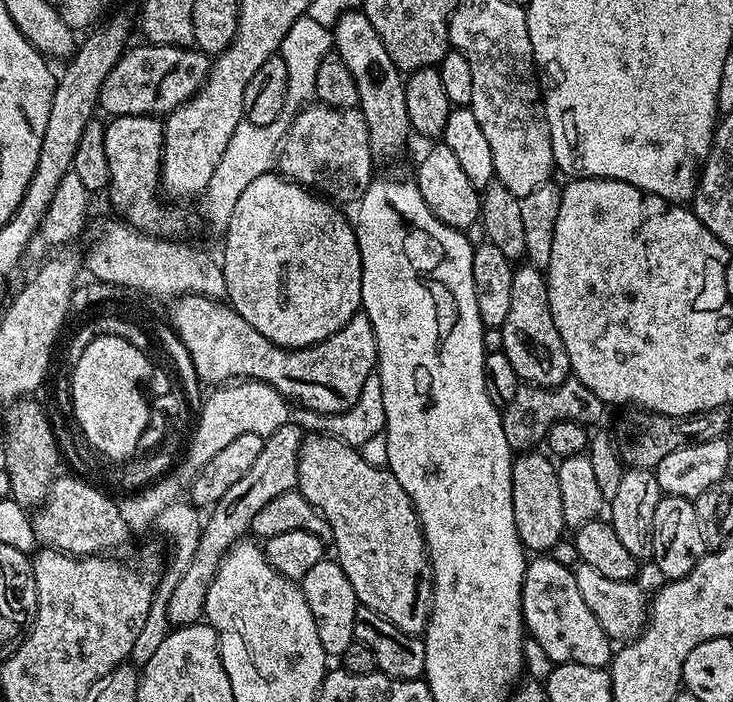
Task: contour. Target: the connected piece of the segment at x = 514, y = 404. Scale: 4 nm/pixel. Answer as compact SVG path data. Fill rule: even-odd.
M575 378L563 380L556 388L537 388L535 386L521 386L518 394L510 398L508 404L502 408L502 430L506 430L506 442L517 453L526 452L543 445L548 438L550 426L554 422L573 420L585 426L596 426L604 416L606 405L590 386L582 386L582 382Z

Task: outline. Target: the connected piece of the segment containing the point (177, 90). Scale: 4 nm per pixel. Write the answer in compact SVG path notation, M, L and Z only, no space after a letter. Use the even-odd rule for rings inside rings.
M140 42L137 48L125 50L110 74L106 74L100 87L99 107L105 108L109 117L163 117L182 106L203 86L209 67L210 57L195 46L179 48Z

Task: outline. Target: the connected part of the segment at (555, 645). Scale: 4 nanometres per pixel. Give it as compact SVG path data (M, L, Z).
M551 555L528 560L522 582L522 614L527 635L537 640L546 654L550 654L553 665L577 664L603 669L611 665L613 641L608 639L602 626L598 626L598 618L594 618L590 606L586 606L578 590L575 571L558 566Z

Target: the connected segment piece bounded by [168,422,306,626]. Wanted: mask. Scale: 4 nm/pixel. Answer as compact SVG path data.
M289 422L274 430L274 434L264 437L262 454L258 454L256 461L250 465L250 470L246 470L246 474L242 474L242 478L238 478L238 482L234 482L234 486L230 486L230 490L226 490L226 494L222 494L222 498L218 498L218 502L212 505L203 521L193 560L170 595L169 625L195 624L204 616L206 594L210 590L210 582L214 582L222 558L237 540L245 539L249 535L254 514L258 514L258 510L262 510L266 502L274 502L274 498L285 496L296 488L298 454L305 435L305 429L300 429L295 422Z

